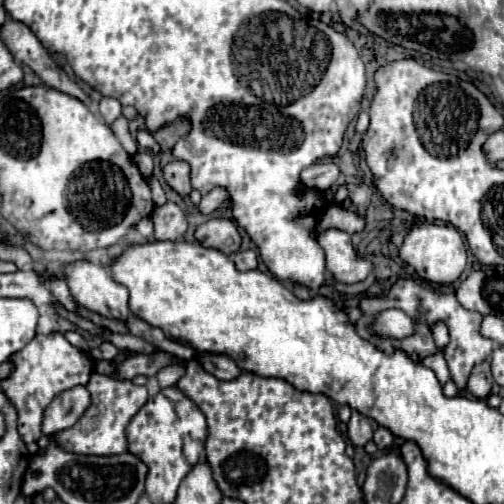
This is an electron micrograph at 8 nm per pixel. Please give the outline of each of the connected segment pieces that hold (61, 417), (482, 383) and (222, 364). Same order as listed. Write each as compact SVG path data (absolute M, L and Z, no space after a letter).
M75 386L71 390L57 394L43 412L41 432L45 436L51 436L57 430L65 430L73 426L77 418L87 410L89 402L91 402L91 396L85 390L85 386Z
M489 362L477 364L469 376L467 392L479 400L485 400L491 394L491 386L493 386L493 376L489 370Z
M203 352L203 354L197 356L197 360L201 362L201 366L209 374L213 374L219 380L233 380L233 378L237 378L241 374L237 364L229 356L223 356L223 354L207 354L207 352Z

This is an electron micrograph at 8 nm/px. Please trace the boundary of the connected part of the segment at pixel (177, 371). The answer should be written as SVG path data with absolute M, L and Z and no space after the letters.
M169 364L169 366L161 368L161 370L157 372L159 386L161 386L161 388L175 386L175 384L179 382L179 378L183 376L183 370L185 370L185 364Z

